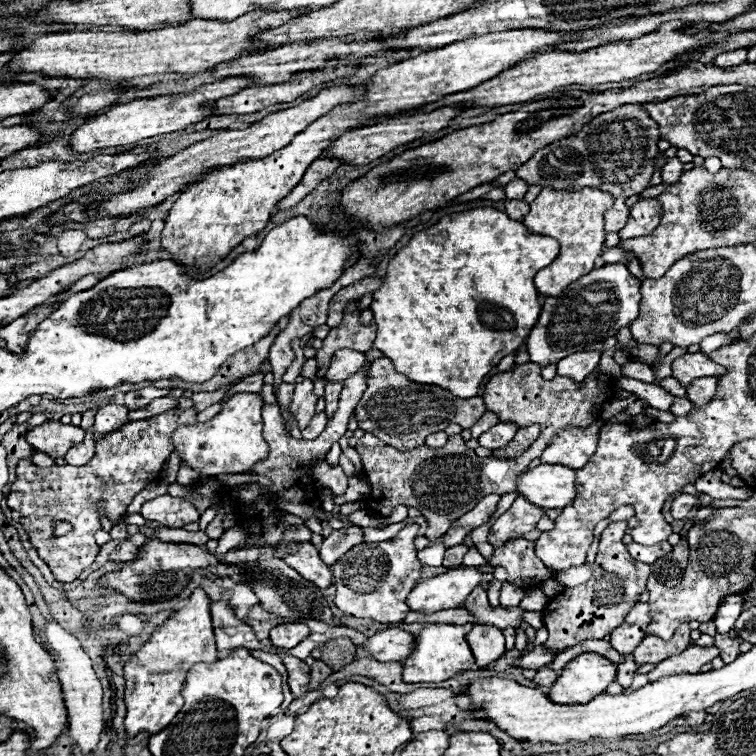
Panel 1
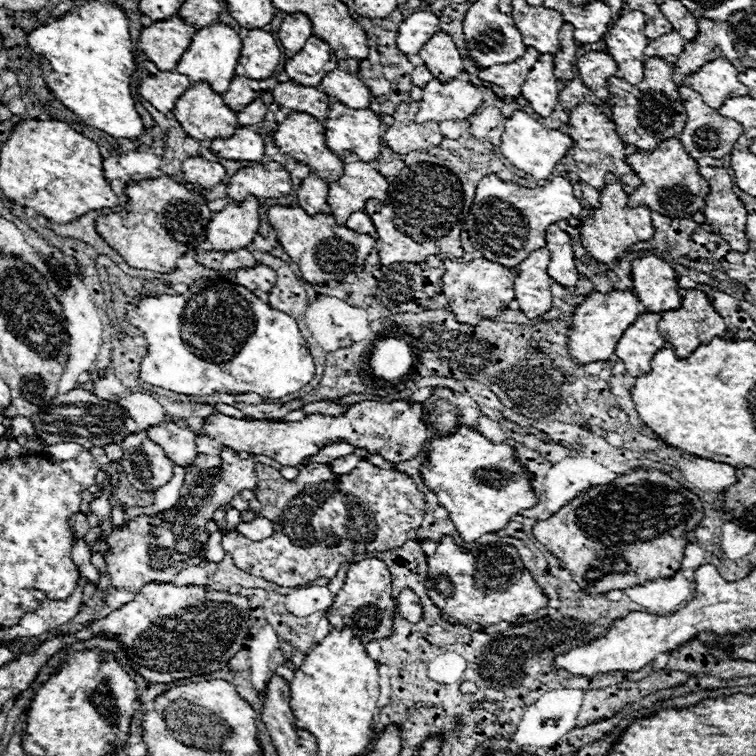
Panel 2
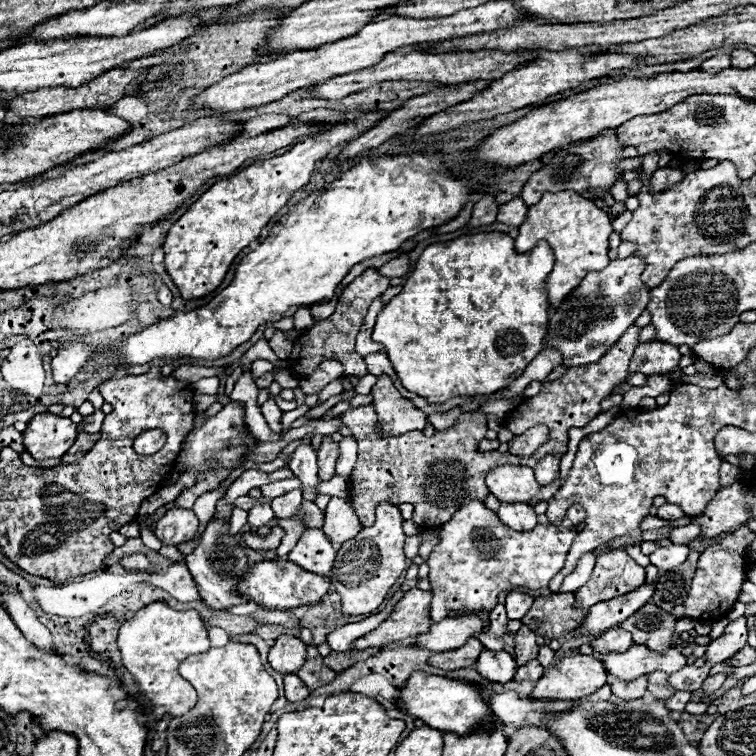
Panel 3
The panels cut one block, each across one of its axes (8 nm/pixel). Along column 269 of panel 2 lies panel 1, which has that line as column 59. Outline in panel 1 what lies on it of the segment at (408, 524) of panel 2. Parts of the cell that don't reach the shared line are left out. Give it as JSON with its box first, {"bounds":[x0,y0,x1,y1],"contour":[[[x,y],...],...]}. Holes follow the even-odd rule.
{"bounds":[8,410,196,582],"contour":[[[168,410],[154,418],[134,420],[118,430],[106,434],[96,440],[96,454],[86,466],[66,468],[64,466],[48,466],[40,468],[30,460],[20,460],[16,468],[16,482],[8,494],[8,508],[18,512],[20,524],[30,536],[32,546],[38,550],[40,558],[50,566],[52,574],[60,582],[76,580],[82,570],[86,570],[100,546],[94,540],[94,532],[100,528],[100,518],[96,512],[96,502],[106,502],[106,516],[114,524],[126,514],[132,498],[144,490],[150,482],[160,478],[162,464],[174,452],[172,432],[180,426],[196,424],[196,410]],[[66,520],[74,526],[74,530],[62,538],[52,534],[52,522]]]}

